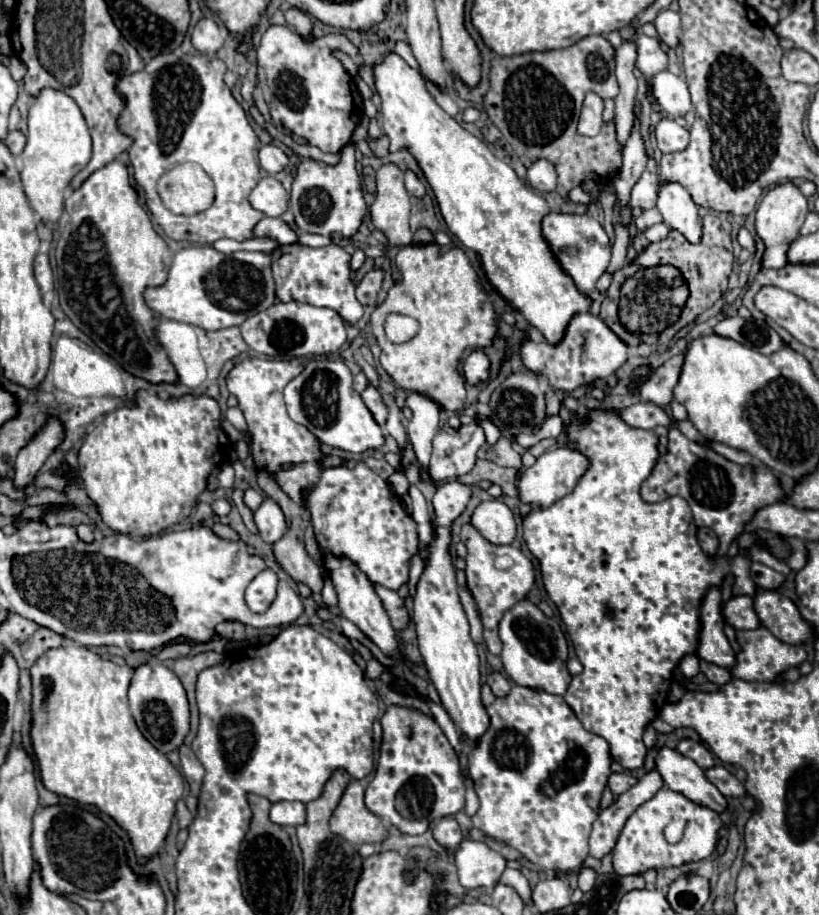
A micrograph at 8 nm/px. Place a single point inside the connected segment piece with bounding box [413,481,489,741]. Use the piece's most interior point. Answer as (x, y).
(448, 651)

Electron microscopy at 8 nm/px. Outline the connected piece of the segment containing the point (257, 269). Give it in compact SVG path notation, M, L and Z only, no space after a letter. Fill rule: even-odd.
M189 245L175 253L167 281L159 287L147 287L143 297L157 315L197 325L207 331L241 325L247 317L253 317L275 303L271 257L267 253L237 251L227 259L213 247Z

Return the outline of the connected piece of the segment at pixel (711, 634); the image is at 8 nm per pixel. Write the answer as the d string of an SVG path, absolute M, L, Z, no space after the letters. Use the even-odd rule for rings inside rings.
M717 585L709 587L703 605L701 605L701 641L699 641L699 651L697 655L703 661L715 663L719 667L731 665L735 661L735 651L729 645L725 633L723 633L723 617L719 613L721 605L721 589Z

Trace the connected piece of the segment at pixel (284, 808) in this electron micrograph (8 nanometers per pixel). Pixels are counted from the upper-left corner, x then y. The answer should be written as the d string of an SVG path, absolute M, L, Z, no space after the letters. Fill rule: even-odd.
M273 803L271 805L271 821L277 825L303 825L305 821L305 805L303 803Z

